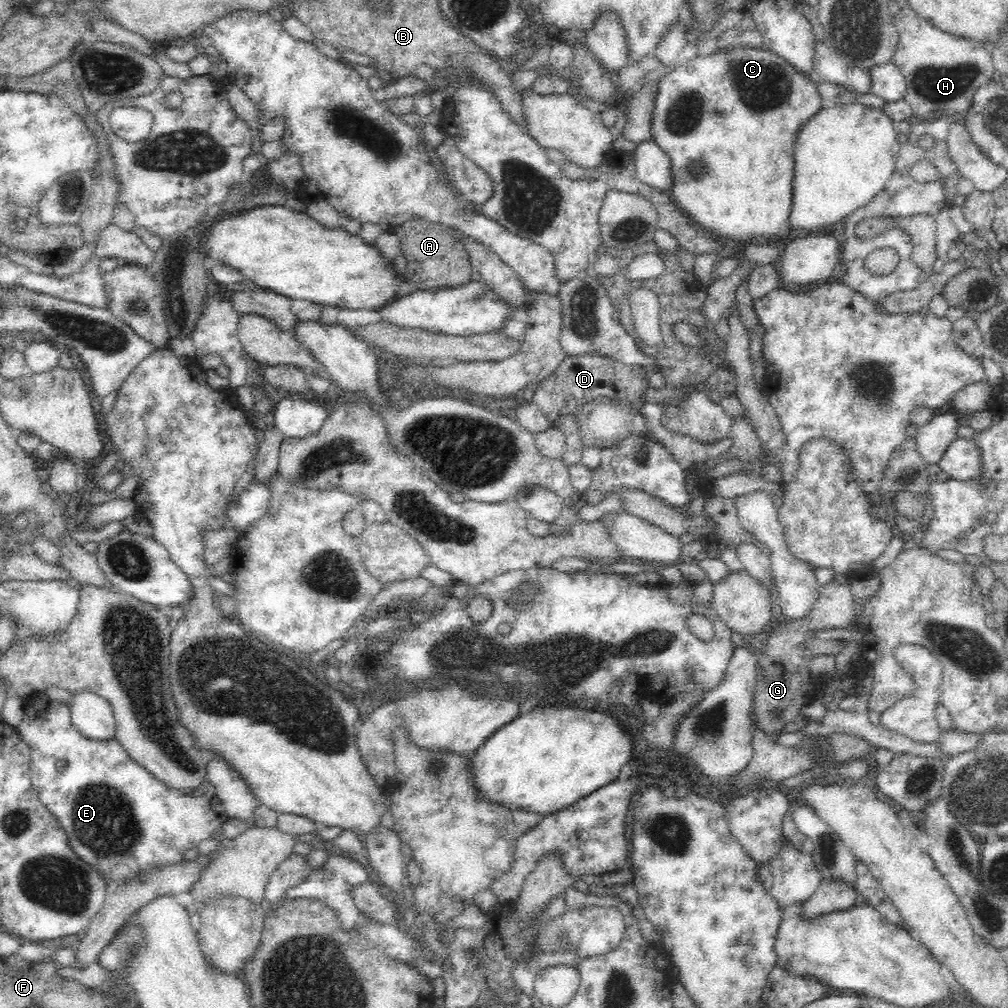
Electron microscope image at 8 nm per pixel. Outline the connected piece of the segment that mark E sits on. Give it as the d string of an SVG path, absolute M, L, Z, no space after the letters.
M45 691L30 694L23 702L24 716L22 722L17 726L17 730L29 746L28 770L32 790L38 793L40 803L43 803L60 822L62 829L64 829L68 836L68 841L72 849L75 850L75 854L79 854L79 857L83 858L86 862L94 863L96 867L100 867L100 871L104 871L104 875L107 876L109 884L113 882L115 885L120 885L125 879L130 879L133 875L152 867L153 864L156 864L156 867L160 867L161 864L164 863L176 863L177 859L184 858L185 851L197 849L201 841L213 839L212 837L216 832L220 829L222 831L222 826L229 817L225 814L222 803L220 803L220 800L216 797L212 783L204 783L199 788L199 793L196 793L194 798L189 798L188 793L182 793L180 790L168 788L164 782L157 779L145 766L142 766L128 754L128 751L117 738L96 739L84 736L71 721L70 707L64 702L50 699Z

